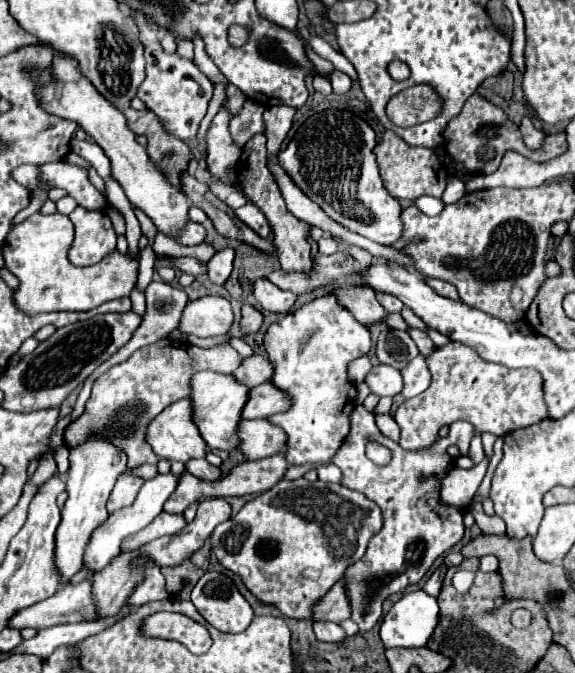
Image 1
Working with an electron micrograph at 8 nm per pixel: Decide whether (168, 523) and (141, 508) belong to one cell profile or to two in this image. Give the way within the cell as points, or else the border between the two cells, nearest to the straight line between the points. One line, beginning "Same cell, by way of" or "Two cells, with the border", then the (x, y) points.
Two cells, with the border (124, 552), (124, 550), (122, 549), (123, 542), (129, 536), (135, 535), (137, 532), (139, 532), (139, 530), (146, 528), (163, 511)

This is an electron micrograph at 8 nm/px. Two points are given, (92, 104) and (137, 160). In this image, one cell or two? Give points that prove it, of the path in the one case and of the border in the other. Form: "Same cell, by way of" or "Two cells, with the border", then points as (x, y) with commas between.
Same cell, by way of (107, 135)

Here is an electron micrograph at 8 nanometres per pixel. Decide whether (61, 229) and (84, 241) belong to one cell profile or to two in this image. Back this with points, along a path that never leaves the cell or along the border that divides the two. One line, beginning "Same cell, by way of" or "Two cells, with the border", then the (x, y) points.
Two cells, with the border (68, 216), (74, 226), (74, 242), (69, 250), (68, 257), (74, 266), (94, 266), (101, 262), (105, 256), (111, 255), (116, 249)

